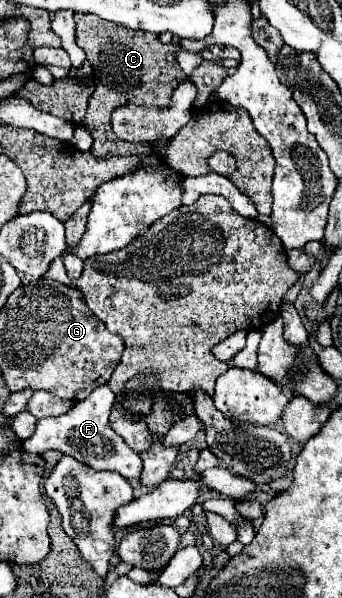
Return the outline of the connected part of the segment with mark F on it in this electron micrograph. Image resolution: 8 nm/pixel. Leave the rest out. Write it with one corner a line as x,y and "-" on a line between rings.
109,386
95,388
85,400
75,402
75,406
63,414
63,418
43,418
37,422
37,430
31,438
23,440
23,450
43,456
47,450
57,450
61,454
73,456
75,460
95,468
95,470
113,470
123,478
139,478
141,458
131,450
125,440
109,426
109,412
115,402
115,394

